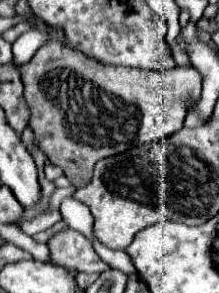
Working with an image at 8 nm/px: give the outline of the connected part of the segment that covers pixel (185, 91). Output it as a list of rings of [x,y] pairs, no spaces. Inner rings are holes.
[[[57,32],[47,44],[43,44],[39,50],[37,50],[37,76],[21,76],[21,82],[25,86],[23,90],[23,98],[29,106],[29,128],[33,130],[33,136],[35,136],[35,146],[43,150],[43,154],[49,158],[51,164],[57,164],[63,168],[65,176],[73,180],[73,184],[77,188],[85,186],[89,180],[91,180],[91,174],[93,174],[93,166],[101,160],[101,158],[109,158],[113,154],[121,154],[121,152],[127,152],[129,148],[135,148],[135,146],[141,146],[141,144],[147,144],[147,142],[157,142],[161,138],[167,138],[169,134],[175,134],[177,130],[183,128],[185,124],[185,116],[187,116],[187,102],[193,100],[197,102],[201,98],[201,76],[199,72],[193,68],[193,66],[187,66],[187,68],[181,68],[181,66],[175,66],[173,70],[169,72],[149,72],[149,70],[135,70],[135,68],[123,68],[123,66],[103,66],[87,56],[83,56],[81,52],[75,52],[75,50],[69,50],[65,46],[61,46],[61,38],[63,38],[63,32]]]

